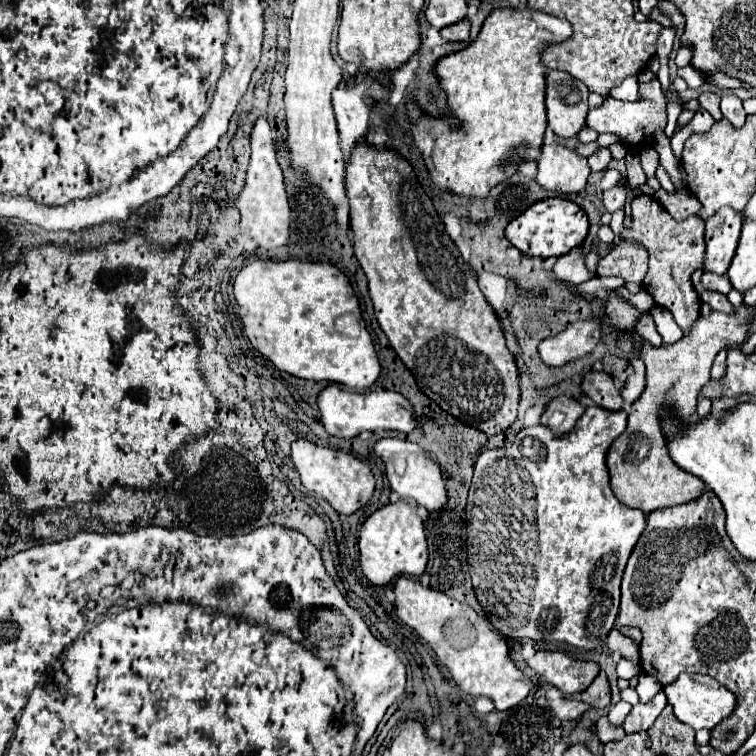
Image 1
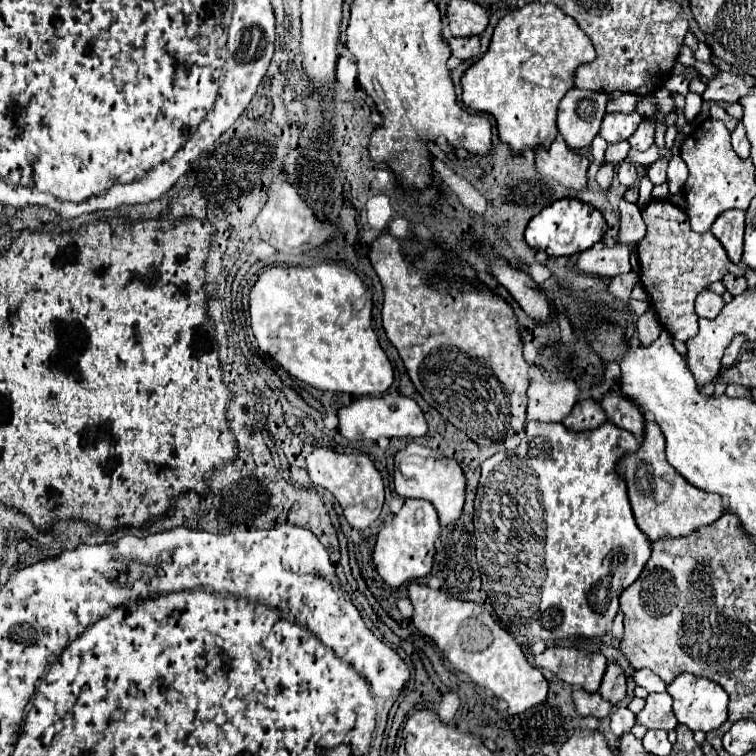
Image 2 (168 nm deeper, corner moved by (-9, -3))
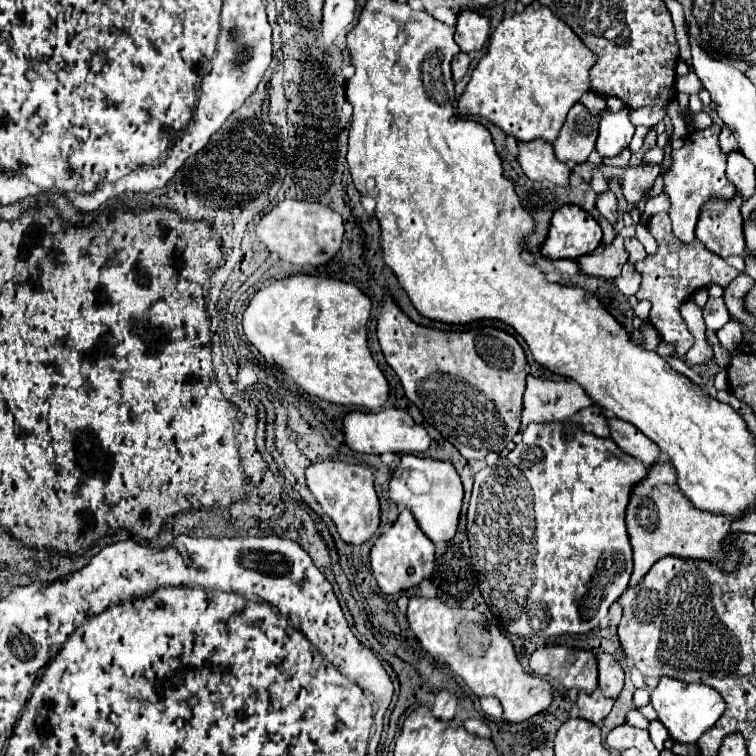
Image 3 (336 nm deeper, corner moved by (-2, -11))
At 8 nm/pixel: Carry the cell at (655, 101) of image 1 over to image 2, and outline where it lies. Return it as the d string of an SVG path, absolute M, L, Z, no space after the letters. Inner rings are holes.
M633 111L629 115L625 115L625 113L607 113L603 123L601 123L599 135L607 143L617 143L617 141L623 141L629 135L633 135L641 121L643 121L643 117L637 111Z

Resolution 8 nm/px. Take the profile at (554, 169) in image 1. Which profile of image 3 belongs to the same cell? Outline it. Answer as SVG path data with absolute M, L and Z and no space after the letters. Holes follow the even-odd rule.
M544 139L536 141L518 141L518 163L528 179L534 181L552 181L556 185L568 187L568 175L570 169L566 163L558 161L552 151L552 143Z

